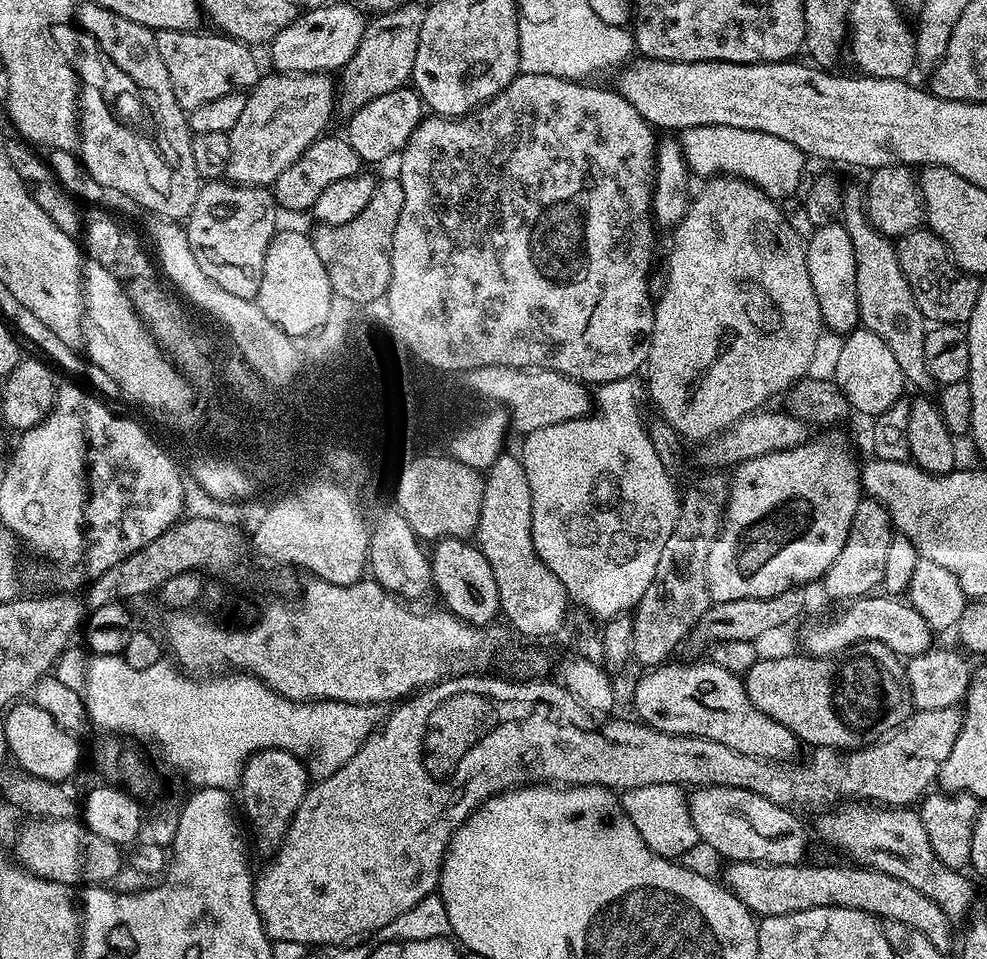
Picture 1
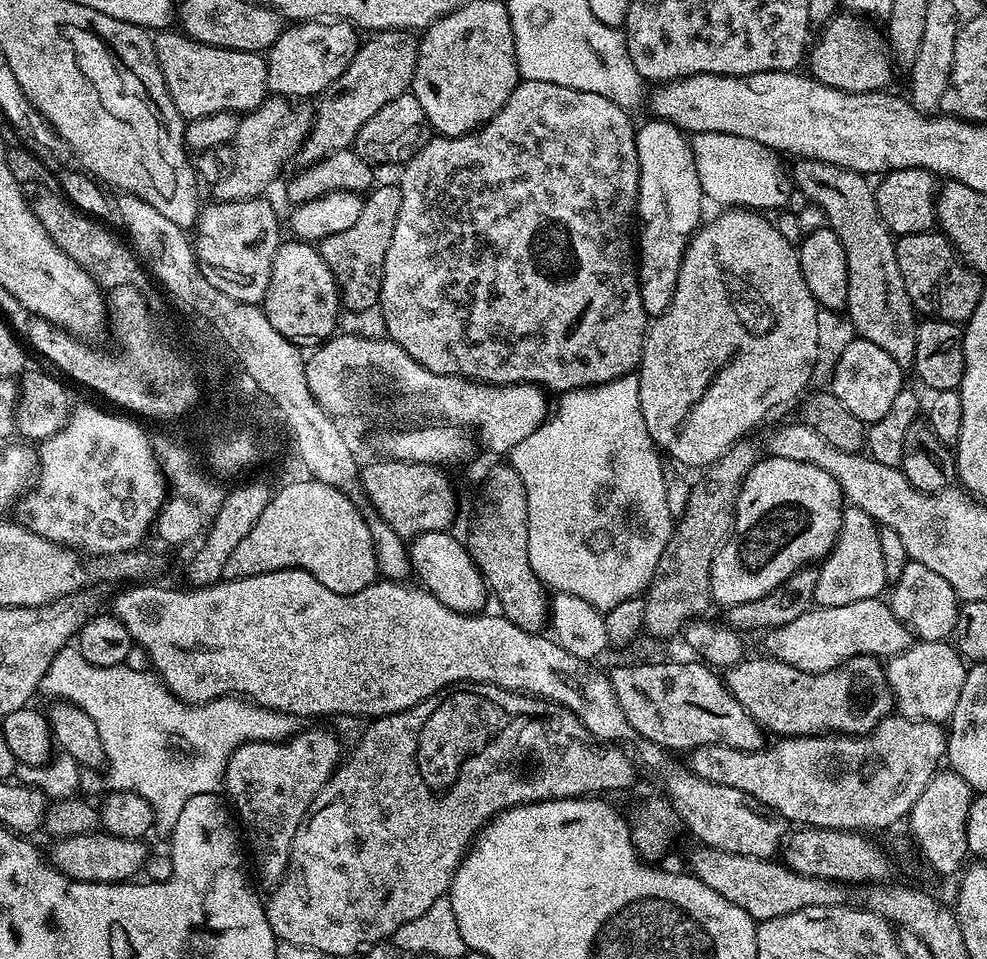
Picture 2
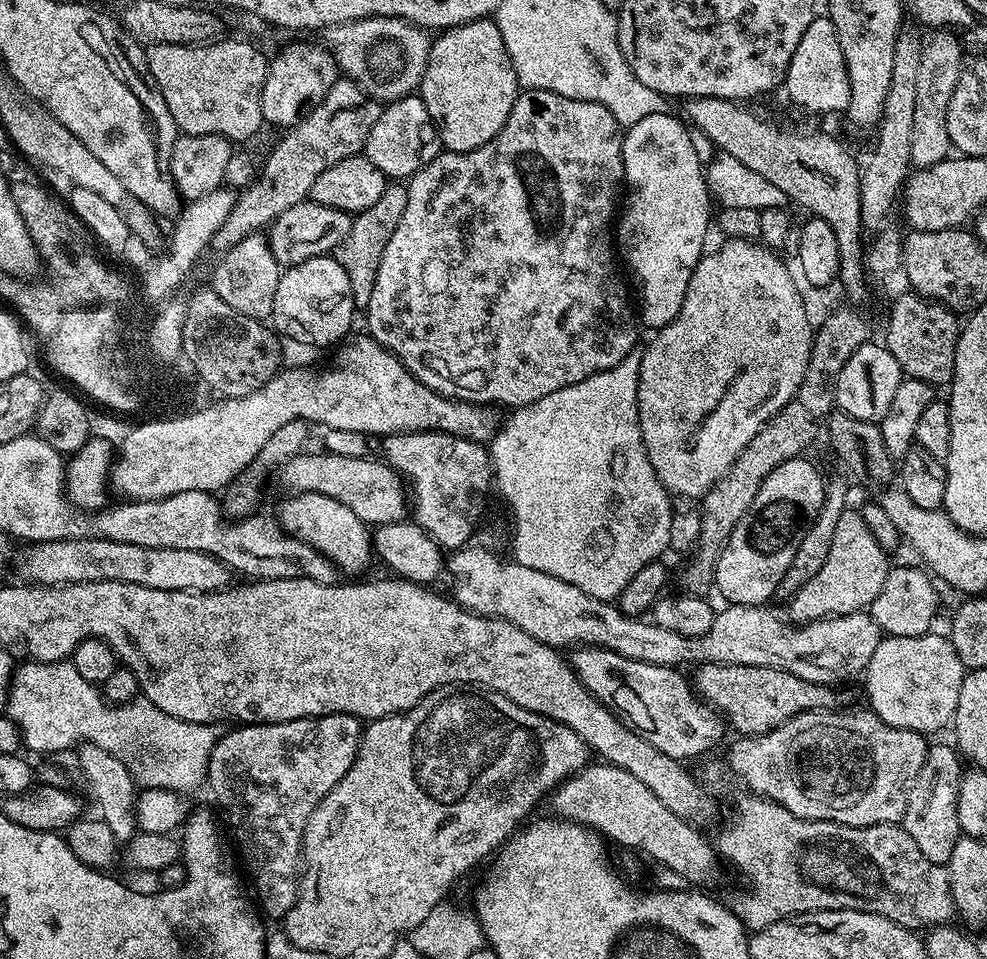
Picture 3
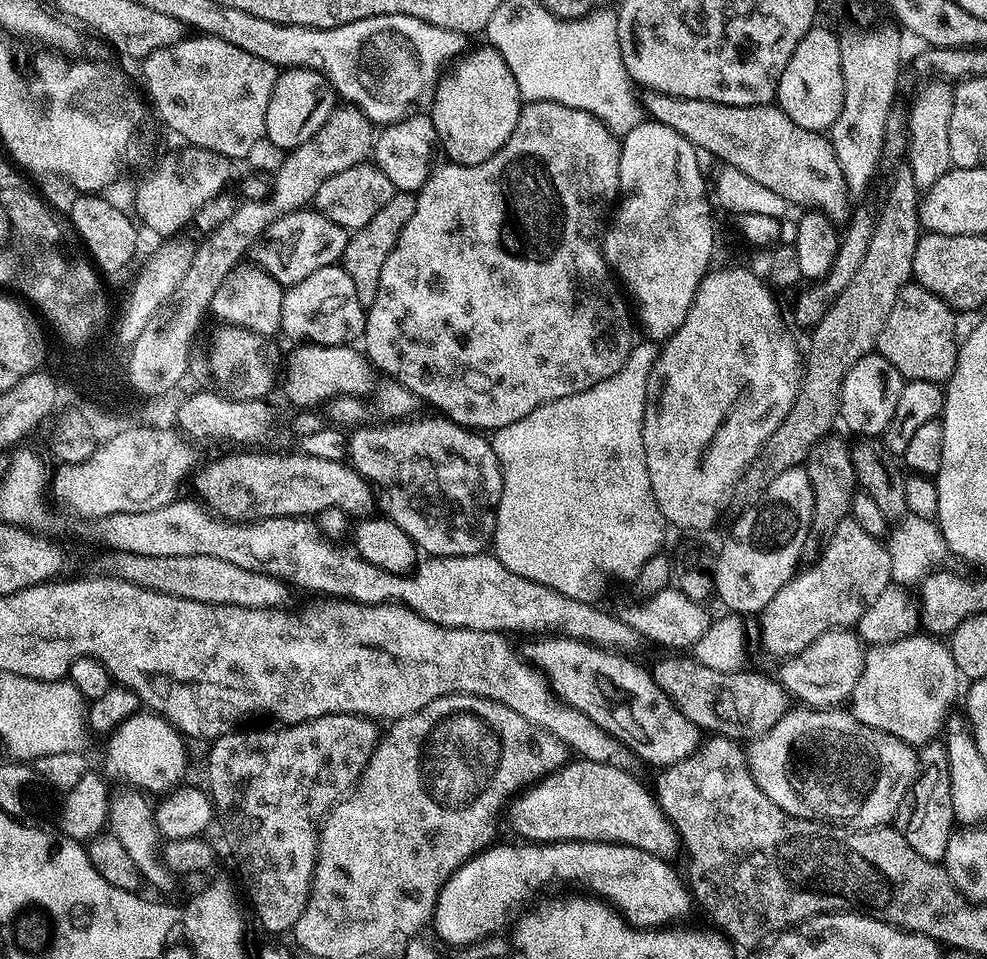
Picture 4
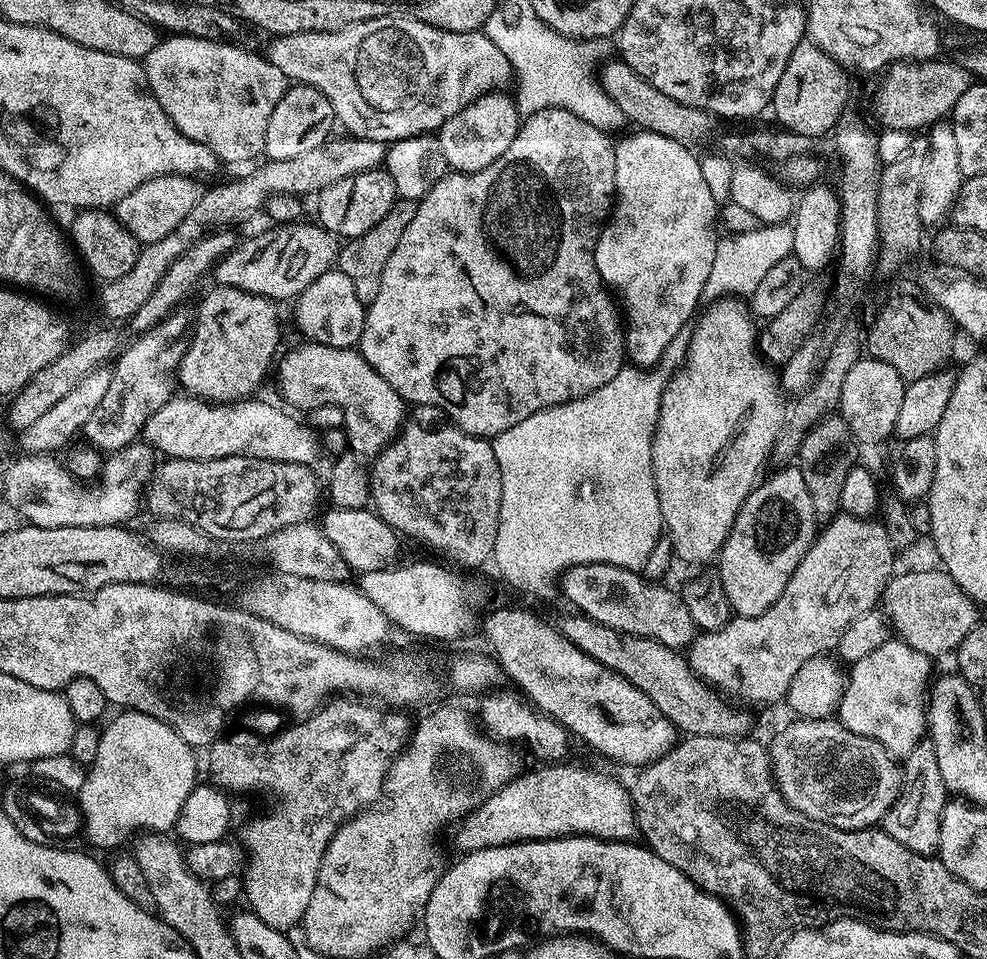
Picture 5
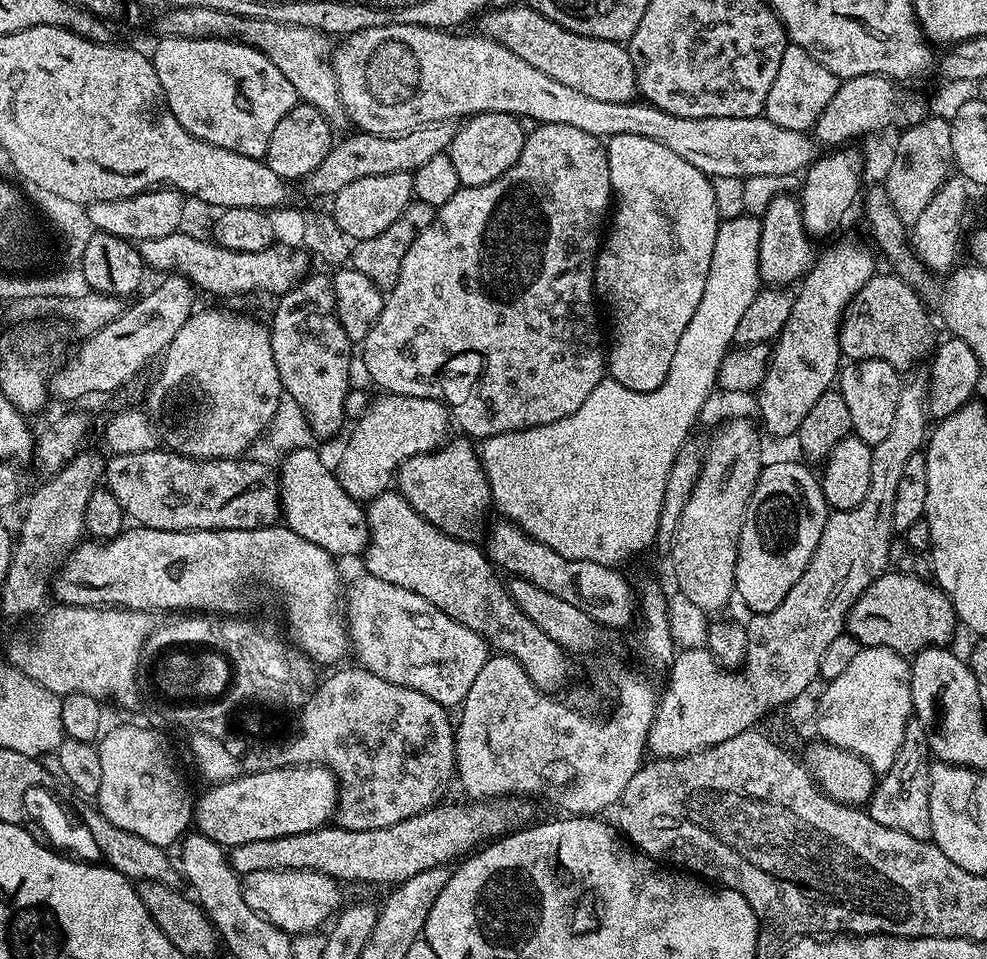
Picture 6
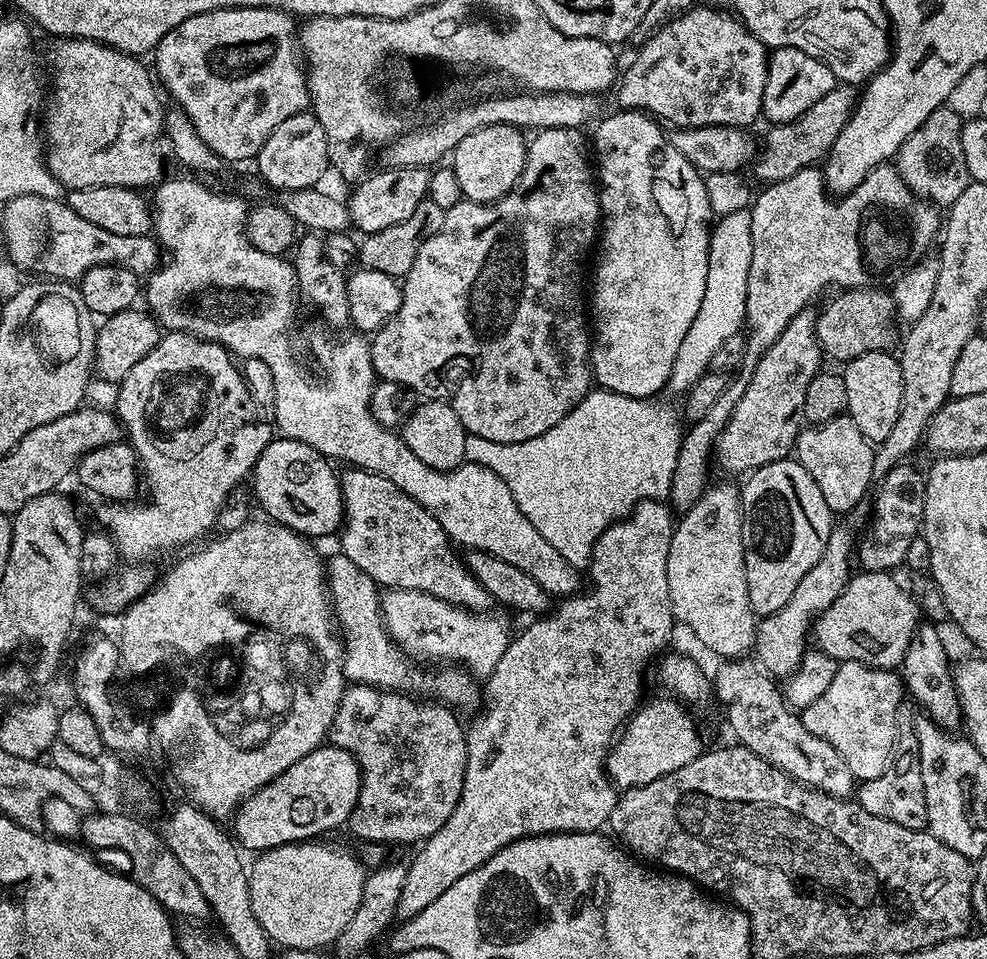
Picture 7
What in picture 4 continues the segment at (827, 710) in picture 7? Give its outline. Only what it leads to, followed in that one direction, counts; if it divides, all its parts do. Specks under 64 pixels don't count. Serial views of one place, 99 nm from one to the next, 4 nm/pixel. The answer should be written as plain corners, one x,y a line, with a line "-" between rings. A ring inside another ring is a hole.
913,634
902,638
898,642
890,642
889,644
874,644
871,645
864,653
864,669
861,672
861,677
858,678
857,685
854,686
854,690
850,697
850,711
854,718
858,718
858,722
862,722
866,726
870,726
876,732
885,732
890,734
894,738
898,738
902,742
913,746
919,746
922,744
928,744
931,740
937,739
941,735
942,729
945,727
946,721
950,715
950,709
952,703
956,700
956,695
962,692
962,677
958,666
954,662
952,657
951,647
943,639
937,638
931,634

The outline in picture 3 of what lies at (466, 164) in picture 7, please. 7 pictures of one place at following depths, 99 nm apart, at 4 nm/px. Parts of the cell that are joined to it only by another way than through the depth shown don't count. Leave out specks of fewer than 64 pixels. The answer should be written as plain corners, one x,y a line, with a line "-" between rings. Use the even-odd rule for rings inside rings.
485,18
459,24
457,28
445,28
437,36
440,37
432,40
418,95
426,102
426,110
430,110
441,145
449,152
473,152
486,146
486,142
494,139
498,130
506,126
506,118
510,118
510,110
514,110
514,102
521,91
520,81
516,78
506,42
502,42
502,30
498,30
495,19

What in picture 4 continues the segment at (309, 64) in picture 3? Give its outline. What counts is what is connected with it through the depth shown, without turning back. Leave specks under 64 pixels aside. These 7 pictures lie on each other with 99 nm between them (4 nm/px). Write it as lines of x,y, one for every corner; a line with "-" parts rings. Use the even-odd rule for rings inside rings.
286,68
277,75
274,94
270,94
270,106
266,106
264,135
267,143
276,148
291,150
310,142
318,130
338,107
338,97
332,84
321,72
313,68

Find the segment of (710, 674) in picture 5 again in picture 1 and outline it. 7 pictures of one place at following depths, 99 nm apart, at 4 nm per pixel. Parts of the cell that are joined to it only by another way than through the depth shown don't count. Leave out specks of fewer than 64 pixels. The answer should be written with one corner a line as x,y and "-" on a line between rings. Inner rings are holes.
861,498
858,510
854,510
854,522
850,522
850,534
842,554
834,560
834,566
822,577
824,592
832,600
853,602
875,593
884,583
886,558
890,551
890,542
894,535
890,514
871,498

